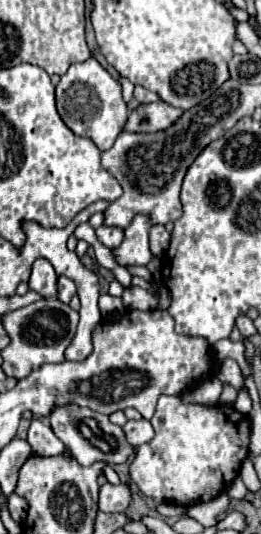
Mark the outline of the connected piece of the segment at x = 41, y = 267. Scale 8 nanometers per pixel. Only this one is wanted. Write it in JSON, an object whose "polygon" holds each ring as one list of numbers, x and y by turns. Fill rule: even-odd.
{"polygon":[[36,259,32,267,32,275,28,279,28,285,32,291,36,291,42,297,56,297,56,281,58,275,48,259]]}

